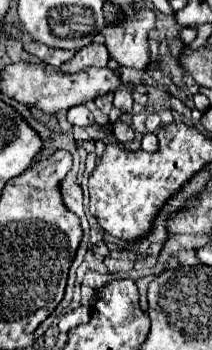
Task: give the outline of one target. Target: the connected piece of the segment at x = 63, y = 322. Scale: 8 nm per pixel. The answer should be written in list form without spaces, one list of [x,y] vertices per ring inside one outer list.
[[[82,305],[82,307],[74,309],[74,311],[64,313],[62,319],[60,319],[60,323],[58,323],[58,329],[60,329],[62,333],[68,333],[70,329],[74,329],[74,327],[78,327],[78,325],[88,323],[88,319],[90,319],[90,307],[84,307],[84,305]]]

